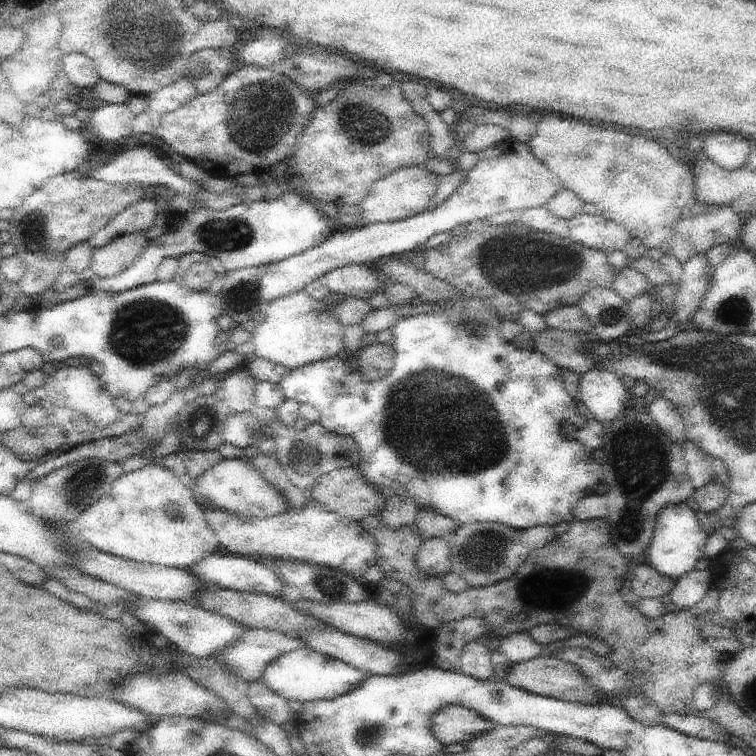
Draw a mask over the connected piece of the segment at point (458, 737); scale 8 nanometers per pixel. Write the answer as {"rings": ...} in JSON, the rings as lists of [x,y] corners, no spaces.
{"rings":[[[447,705],[432,716],[433,736],[444,746],[453,743],[466,744],[497,726],[478,712],[461,705]]]}

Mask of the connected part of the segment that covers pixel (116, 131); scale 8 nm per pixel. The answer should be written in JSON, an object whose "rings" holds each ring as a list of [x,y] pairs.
{"rings":[[[118,103],[102,106],[91,114],[91,121],[87,124],[92,126],[95,134],[101,136],[106,145],[116,145],[116,140],[126,138],[131,134],[133,121],[138,116],[134,115],[127,104]]]}

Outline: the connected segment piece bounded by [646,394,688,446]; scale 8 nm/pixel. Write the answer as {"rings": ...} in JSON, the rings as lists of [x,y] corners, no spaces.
{"rings":[[[658,394],[650,406],[646,408],[652,416],[652,420],[658,424],[662,433],[676,443],[683,446],[688,440],[683,418],[680,413],[668,402],[663,394]]]}

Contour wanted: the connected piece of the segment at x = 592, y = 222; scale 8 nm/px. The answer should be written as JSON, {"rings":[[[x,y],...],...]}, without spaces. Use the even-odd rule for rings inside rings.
{"rings":[[[580,213],[569,220],[570,236],[588,248],[602,250],[606,254],[620,250],[625,252],[628,241],[633,237],[627,228],[604,216]]]}

